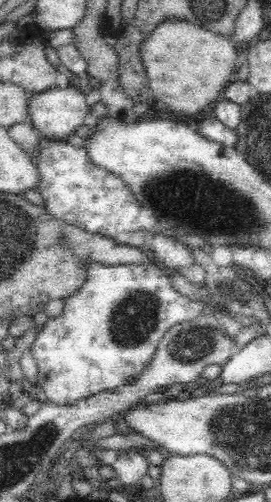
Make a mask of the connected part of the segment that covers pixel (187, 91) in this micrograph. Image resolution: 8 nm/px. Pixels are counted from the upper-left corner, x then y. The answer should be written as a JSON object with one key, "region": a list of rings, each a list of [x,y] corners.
{"region":[[[176,16],[174,19],[166,19],[158,23],[154,31],[143,39],[138,53],[146,70],[154,99],[164,103],[174,113],[184,111],[188,115],[194,115],[194,113],[200,113],[202,109],[211,108],[215,99],[218,99],[218,93],[232,82],[236,74],[234,67],[237,59],[236,47],[228,38],[215,31],[210,31],[202,24],[190,23]]]}

